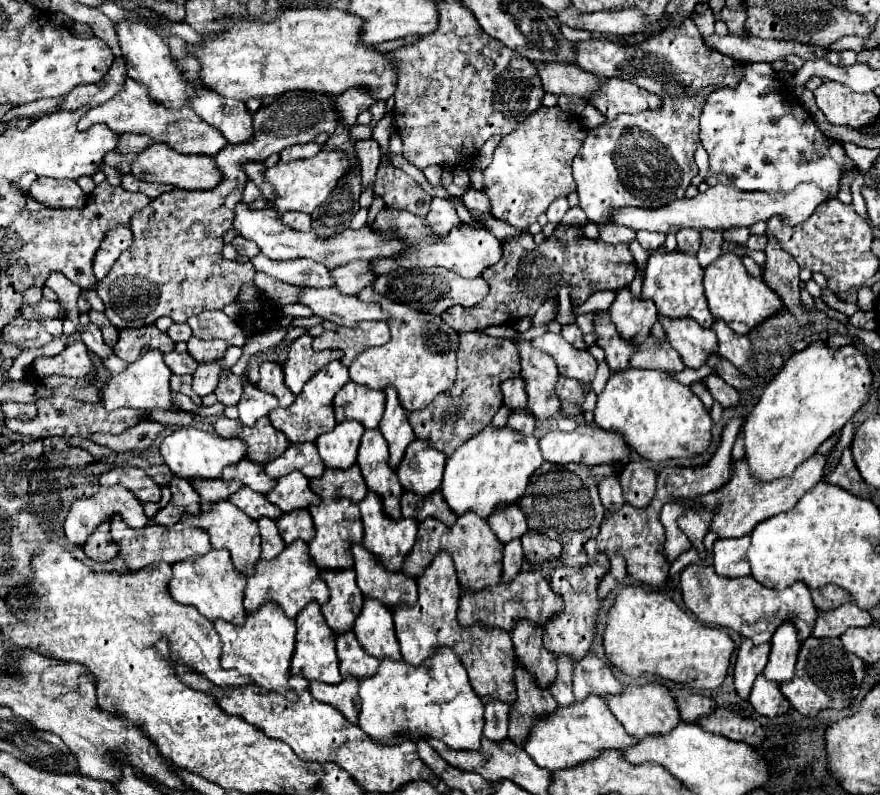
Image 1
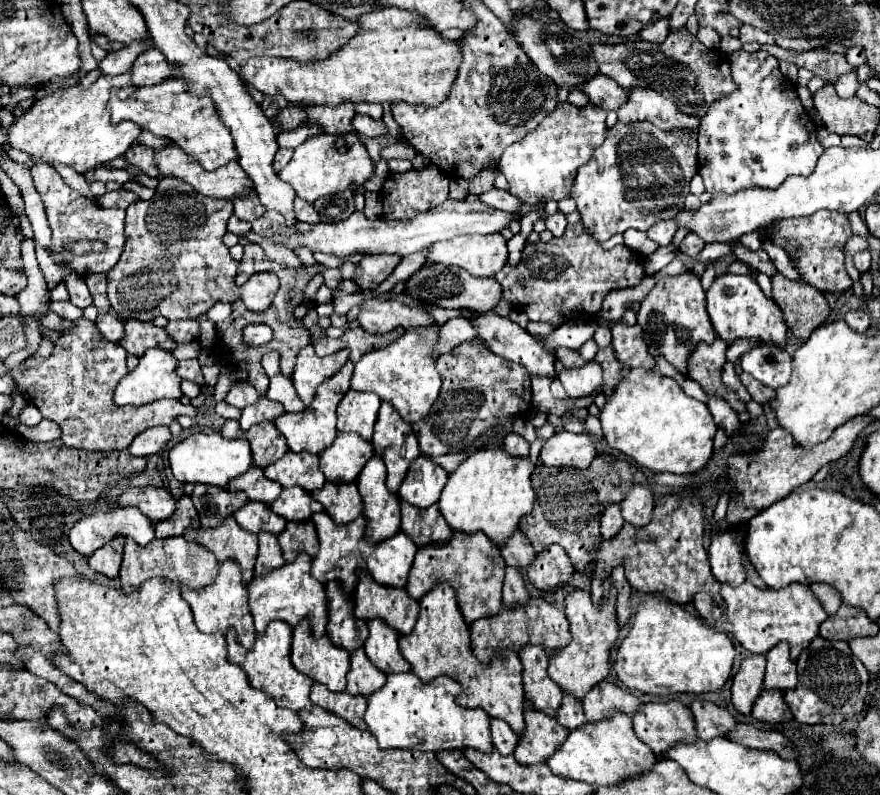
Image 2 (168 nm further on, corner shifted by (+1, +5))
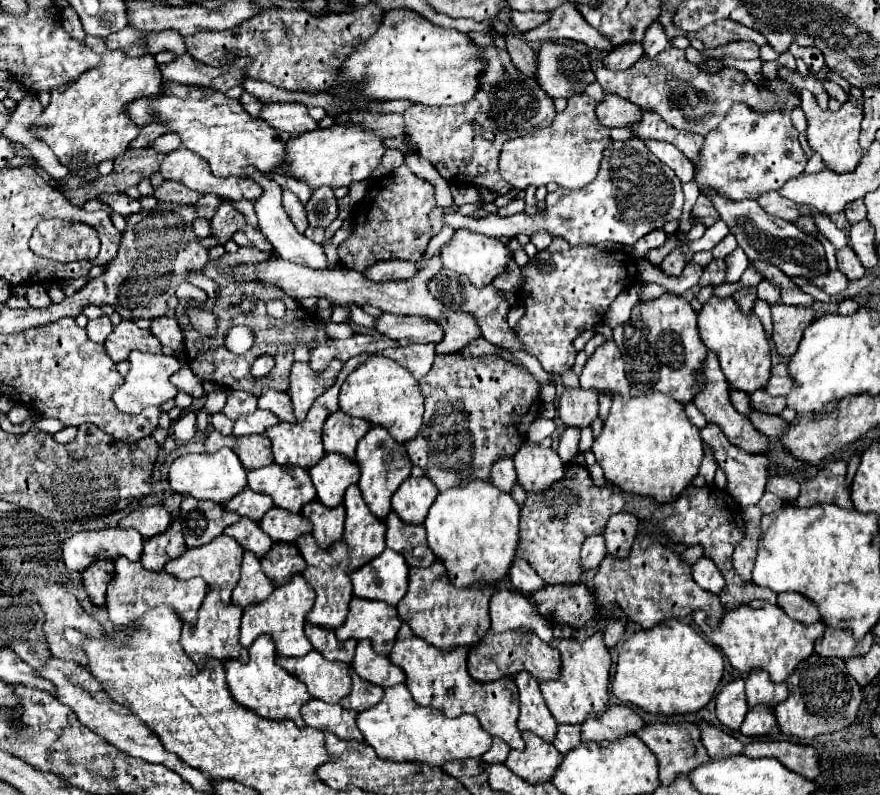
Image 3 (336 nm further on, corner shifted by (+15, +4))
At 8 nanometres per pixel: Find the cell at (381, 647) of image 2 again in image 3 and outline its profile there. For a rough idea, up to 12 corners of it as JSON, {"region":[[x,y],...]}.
{"region":[[358,642],[352,666],[382,688],[406,680],[402,668]]}

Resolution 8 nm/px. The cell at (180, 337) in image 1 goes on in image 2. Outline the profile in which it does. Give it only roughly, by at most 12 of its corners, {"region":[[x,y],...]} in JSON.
{"region":[[196,319],[170,321],[166,333],[176,343],[196,341],[200,325]]}

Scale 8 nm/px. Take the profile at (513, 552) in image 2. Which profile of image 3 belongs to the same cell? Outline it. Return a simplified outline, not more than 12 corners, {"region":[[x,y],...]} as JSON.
{"region":[[514,558],[508,578],[522,594],[546,582],[522,558]]}

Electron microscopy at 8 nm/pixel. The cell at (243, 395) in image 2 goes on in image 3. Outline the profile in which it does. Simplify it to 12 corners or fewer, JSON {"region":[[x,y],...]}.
{"region":[[228,392],[224,414],[236,420],[256,410],[250,392]]}

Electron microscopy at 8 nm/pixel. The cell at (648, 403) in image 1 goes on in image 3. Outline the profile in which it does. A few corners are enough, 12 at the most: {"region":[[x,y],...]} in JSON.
{"region":[[614,394],[592,452],[608,482],[676,500],[704,458],[682,404]]}

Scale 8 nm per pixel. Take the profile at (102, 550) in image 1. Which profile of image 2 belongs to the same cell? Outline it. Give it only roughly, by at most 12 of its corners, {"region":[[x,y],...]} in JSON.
{"region":[[114,539],[88,559],[106,577],[118,577],[124,539]]}

